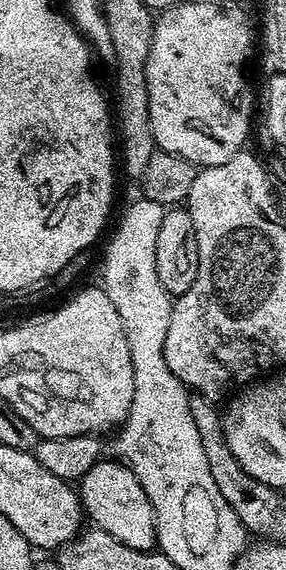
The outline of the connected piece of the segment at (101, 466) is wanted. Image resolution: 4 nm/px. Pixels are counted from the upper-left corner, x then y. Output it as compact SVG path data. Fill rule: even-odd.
M115 460L96 462L94 468L80 478L78 493L84 513L95 529L110 532L114 540L122 540L122 544L135 550L152 550L156 546L152 505L146 492L142 492L142 484L138 484L138 476L134 476L130 468Z

